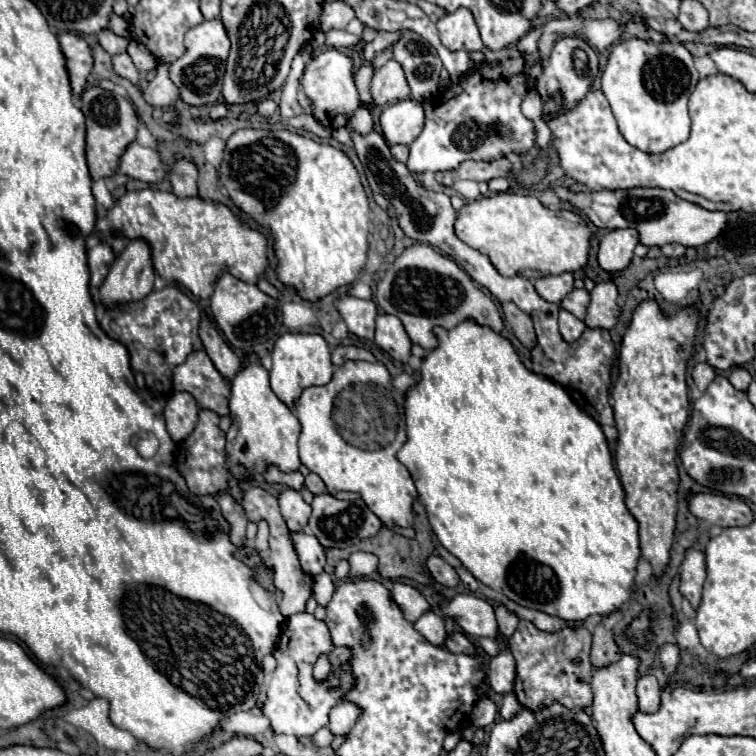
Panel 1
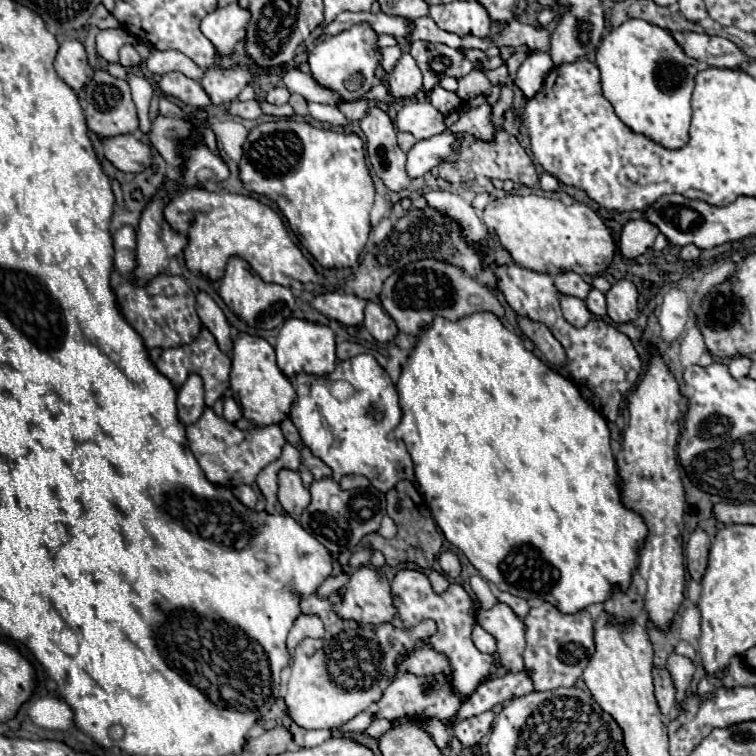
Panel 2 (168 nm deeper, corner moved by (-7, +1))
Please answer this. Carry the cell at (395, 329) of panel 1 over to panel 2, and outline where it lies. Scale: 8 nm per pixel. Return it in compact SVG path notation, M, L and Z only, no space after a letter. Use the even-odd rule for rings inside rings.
M367 302L363 326L379 342L389 342L397 334L395 322L391 322L391 318L387 318L387 312L379 304L375 304L375 302Z

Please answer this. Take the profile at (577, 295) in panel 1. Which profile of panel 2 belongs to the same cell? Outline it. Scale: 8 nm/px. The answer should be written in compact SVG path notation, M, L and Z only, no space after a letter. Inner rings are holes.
M591 290L591 294L585 298L585 304L587 304L587 308L589 308L589 312L593 314L593 316L605 316L607 314L607 302L605 302L605 294L603 292L599 292L599 290Z

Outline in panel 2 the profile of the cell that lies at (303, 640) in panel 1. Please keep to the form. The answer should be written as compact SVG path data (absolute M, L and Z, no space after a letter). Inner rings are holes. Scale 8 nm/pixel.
M317 592L309 594L301 600L301 612L317 614L317 616L321 616L321 620L325 624L325 636L321 640L305 638L297 644L295 654L293 654L293 664L291 664L291 678L289 678L287 694L285 694L285 702L287 702L291 718L301 728L307 728L307 730L339 728L345 722L349 722L351 718L355 718L359 712L367 710L371 704L379 702L385 688L395 680L397 666L407 656L407 652L415 648L419 638L423 638L427 634L435 634L435 622L421 622L415 630L405 632L403 628L389 624L389 622L371 626L371 624L359 624L355 620L345 620L339 614L335 614L329 600L319 598Z

